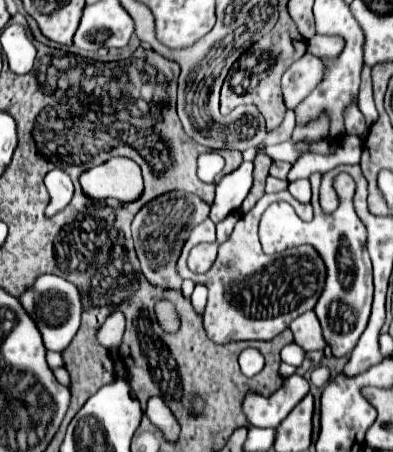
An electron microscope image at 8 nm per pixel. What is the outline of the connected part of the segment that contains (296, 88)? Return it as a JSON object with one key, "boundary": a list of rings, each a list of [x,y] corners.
{"boundary":[[[306,53],[302,59],[298,59],[284,75],[282,75],[282,93],[286,109],[294,109],[302,97],[306,97],[312,87],[320,81],[324,73],[324,65],[318,57]]]}

